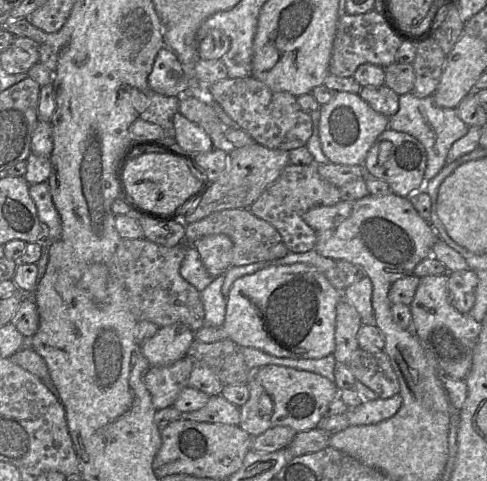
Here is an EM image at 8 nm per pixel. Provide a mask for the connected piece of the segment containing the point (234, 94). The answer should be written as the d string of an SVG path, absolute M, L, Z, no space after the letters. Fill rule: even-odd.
M252 76L224 79L208 87L213 104L219 105L247 132L254 142L275 150L291 151L305 147L312 135L312 118L297 103L295 96L287 92L275 92Z

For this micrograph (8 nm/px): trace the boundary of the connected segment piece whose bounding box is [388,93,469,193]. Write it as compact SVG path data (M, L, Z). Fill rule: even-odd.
M413 93L399 96L399 109L389 118L388 128L397 132L407 133L424 146L427 153L427 164L424 179L418 189L426 193L427 184L447 165L446 158L452 145L466 135L467 126L459 117L457 108L439 108L434 104L433 95L418 98Z

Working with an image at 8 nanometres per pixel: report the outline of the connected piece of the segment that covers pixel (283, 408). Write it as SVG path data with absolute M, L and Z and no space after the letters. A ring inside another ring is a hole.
M265 365L252 377L265 389L273 402L272 426L288 426L296 432L315 428L325 416L339 389L333 381L310 371L279 365Z

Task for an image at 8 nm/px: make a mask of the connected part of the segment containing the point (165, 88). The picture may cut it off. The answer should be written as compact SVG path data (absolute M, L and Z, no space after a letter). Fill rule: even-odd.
M162 48L148 77L149 88L164 96L183 96L189 92L189 80L176 54Z

